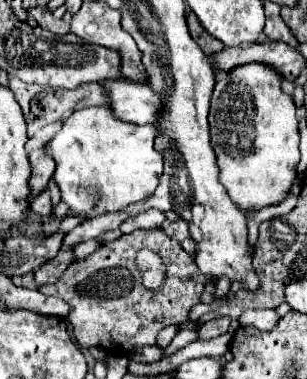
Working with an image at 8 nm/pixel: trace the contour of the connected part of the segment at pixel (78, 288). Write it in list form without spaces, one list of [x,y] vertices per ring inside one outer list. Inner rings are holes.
[[[138,229],[116,239],[116,247],[102,245],[86,259],[72,263],[62,279],[54,285],[40,285],[38,291],[60,297],[70,305],[68,321],[80,347],[100,347],[104,351],[126,355],[140,347],[156,345],[160,329],[188,323],[188,313],[200,303],[206,283],[208,277],[200,273],[194,257],[188,255],[180,243],[172,241],[162,229]],[[136,245],[152,247],[166,265],[166,279],[158,291],[146,289],[140,279],[140,269],[136,267]]]

